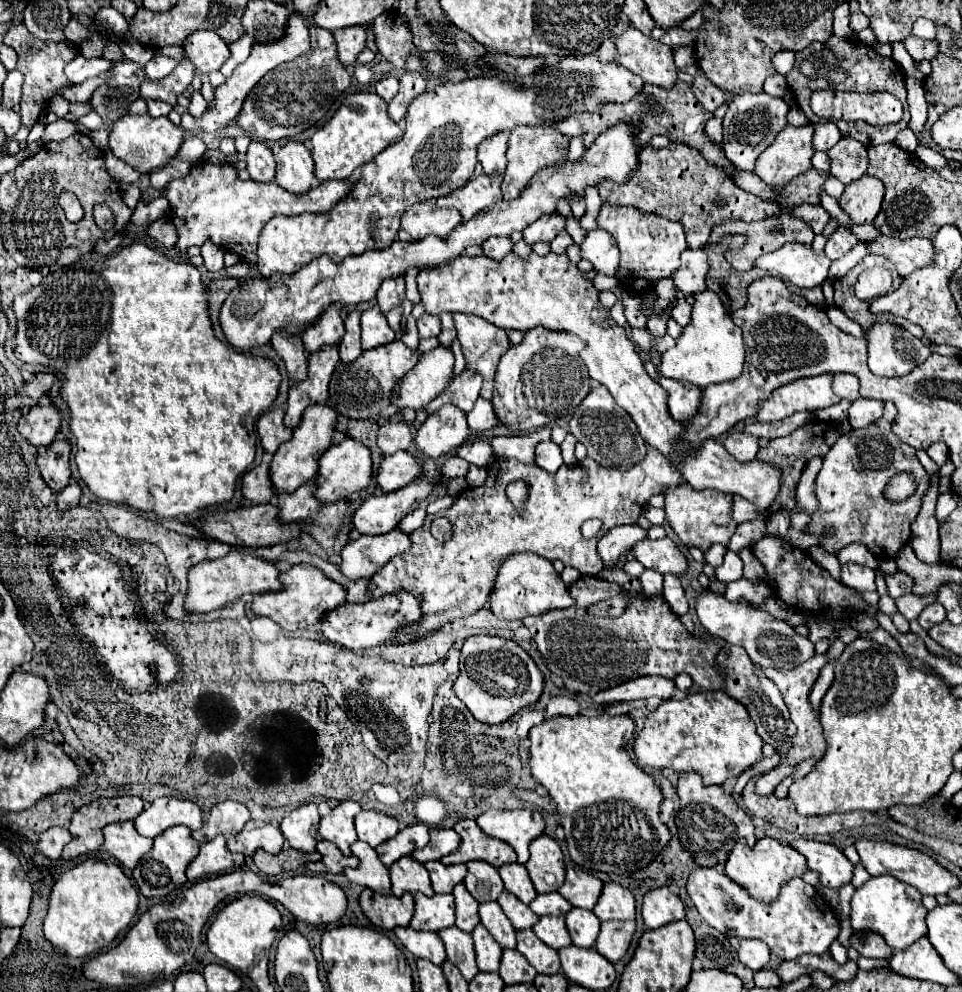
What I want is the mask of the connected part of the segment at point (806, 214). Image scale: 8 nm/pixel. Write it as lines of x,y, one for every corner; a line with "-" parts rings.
809,203
797,205
797,207
793,207
791,215
809,223
813,233
821,233
825,229
825,225
829,223
829,213
821,205
809,205

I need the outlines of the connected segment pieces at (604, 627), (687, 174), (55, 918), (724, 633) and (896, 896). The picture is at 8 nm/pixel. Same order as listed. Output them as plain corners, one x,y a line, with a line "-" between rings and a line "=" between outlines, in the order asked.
583,575
569,587
569,593
575,599
577,611
553,609
541,617
525,617
523,623
529,629
531,639
537,643
537,649
543,655
549,671
559,675
571,693
595,695
597,691
615,687
635,677
661,675
675,679
679,673
687,673
701,689
723,689
725,681
721,681
721,677
717,677
717,669
713,669
719,645
703,643
689,635
663,597
639,597
627,605
621,617
595,619
589,617
585,609
595,601
619,595
621,587
591,575
=
669,143
659,151
645,145
639,153
639,167
635,175
623,185
603,181
599,185
599,195
611,205
633,205
643,213
655,213
673,221
681,221
689,249
701,249
707,243
713,227
725,221
761,221
781,213
779,203
761,201
759,197
739,189
729,177
725,177
723,171
701,159
697,149
681,143
=
83,861
69,871
65,871
53,885
51,897
49,897
49,911
43,921
43,933
45,939
65,951
71,957
89,957
103,947
109,947
117,933
121,933
135,917
137,913
137,889
131,885
131,879
121,871
115,863
103,863
103,861
=
705,589
695,597
695,611
701,625
707,629
707,633
711,633
713,637
725,639
727,643
741,645
751,657
751,661
759,667
793,669
815,655
813,643
805,635
799,635
793,627
789,627
781,619
771,617
767,611
749,607
747,601
731,603
723,595
713,593
711,589
=
889,875
873,877
863,887
859,887
851,899
851,927
853,931
873,931
879,933
885,943
895,949
907,949
927,933
925,925
927,909
921,903
921,893
911,885
905,885

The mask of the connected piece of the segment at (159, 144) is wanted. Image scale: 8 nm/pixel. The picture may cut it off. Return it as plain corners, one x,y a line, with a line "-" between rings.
127,113
117,123
111,125
109,133
109,147
115,157
123,159
131,167
135,167
141,173
149,173
161,165
165,165
169,159
173,159
183,143
183,129
173,125
169,117
151,117
151,115
131,115

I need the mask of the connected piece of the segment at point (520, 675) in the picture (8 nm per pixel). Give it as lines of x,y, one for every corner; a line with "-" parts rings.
469,637
461,649
461,675
453,685
455,695
481,723
503,723
519,709
539,701
543,673
525,649
503,637

